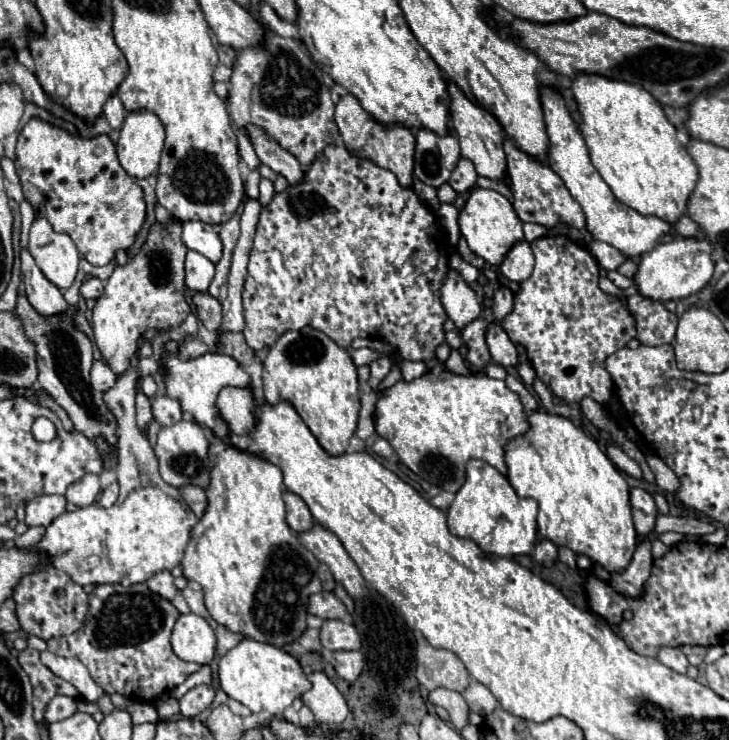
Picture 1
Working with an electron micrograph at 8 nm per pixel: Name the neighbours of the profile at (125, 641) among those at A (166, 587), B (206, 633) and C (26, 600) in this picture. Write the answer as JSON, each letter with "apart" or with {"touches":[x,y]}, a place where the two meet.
{"A":{"touches":[156,593]},"B":{"touches":[174,651]},"C":{"touches":[78,627]}}

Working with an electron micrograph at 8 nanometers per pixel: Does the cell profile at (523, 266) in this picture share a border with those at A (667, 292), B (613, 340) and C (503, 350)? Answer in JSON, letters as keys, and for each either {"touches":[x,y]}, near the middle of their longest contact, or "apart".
{"A":"apart","B":{"touches":[533,265]},"C":"apart"}

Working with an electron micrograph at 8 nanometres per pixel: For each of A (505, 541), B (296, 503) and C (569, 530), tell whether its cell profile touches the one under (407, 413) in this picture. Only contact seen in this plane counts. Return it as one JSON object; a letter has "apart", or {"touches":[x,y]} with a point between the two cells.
{"A":{"touches":[482,460]},"B":"apart","C":{"touches":[504,453]}}

